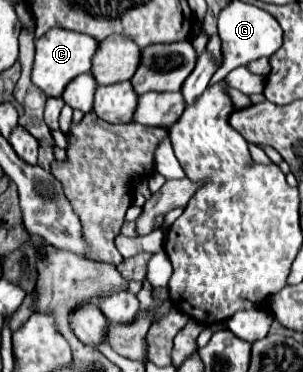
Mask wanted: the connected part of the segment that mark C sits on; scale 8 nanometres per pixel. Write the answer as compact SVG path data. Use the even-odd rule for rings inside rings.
M52 28L44 36L34 40L36 54L34 54L34 66L32 66L32 84L38 86L46 96L60 96L64 92L64 84L68 84L78 74L90 72L92 54L96 52L98 42L94 38L88 38L86 34L64 30L64 28Z

